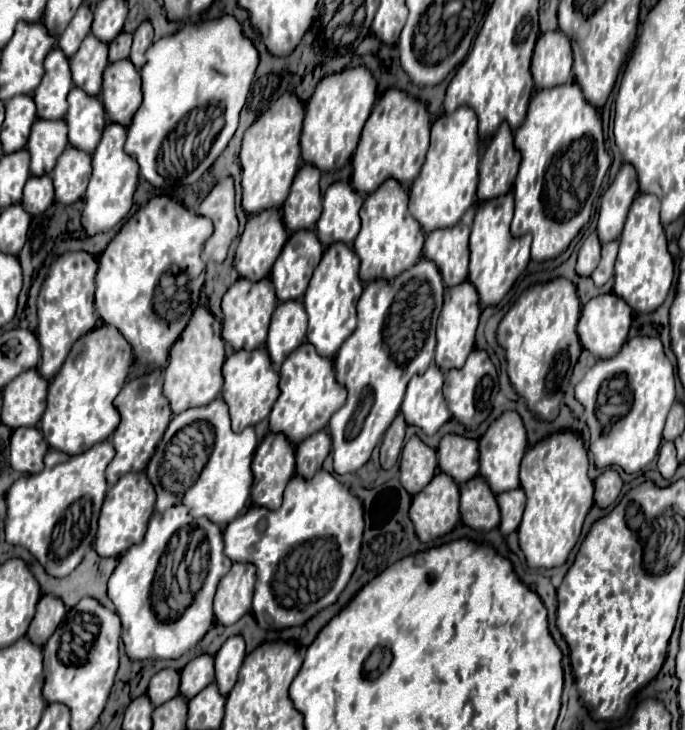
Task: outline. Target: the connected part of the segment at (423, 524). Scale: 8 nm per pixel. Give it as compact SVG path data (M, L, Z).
M445 472L433 476L433 480L413 496L409 518L415 526L419 540L429 542L445 536L459 522L459 486Z

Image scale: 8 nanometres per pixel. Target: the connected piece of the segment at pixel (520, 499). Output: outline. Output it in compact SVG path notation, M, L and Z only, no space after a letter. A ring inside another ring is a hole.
M521 488L501 492L501 494L497 494L497 502L501 508L499 530L501 530L501 534L507 536L509 532L517 530L517 526L521 522L521 514L525 508L525 492Z

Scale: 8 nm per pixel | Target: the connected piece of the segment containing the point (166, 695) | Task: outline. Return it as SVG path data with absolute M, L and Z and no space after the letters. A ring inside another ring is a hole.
M165 668L159 670L151 682L149 682L149 690L147 696L151 698L153 706L159 706L161 702L167 702L169 698L179 694L179 672L173 668Z

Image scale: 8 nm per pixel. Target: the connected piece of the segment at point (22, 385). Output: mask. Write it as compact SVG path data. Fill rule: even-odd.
M25 370L13 378L3 390L1 422L9 428L37 426L45 410L45 394L49 382L35 370Z

